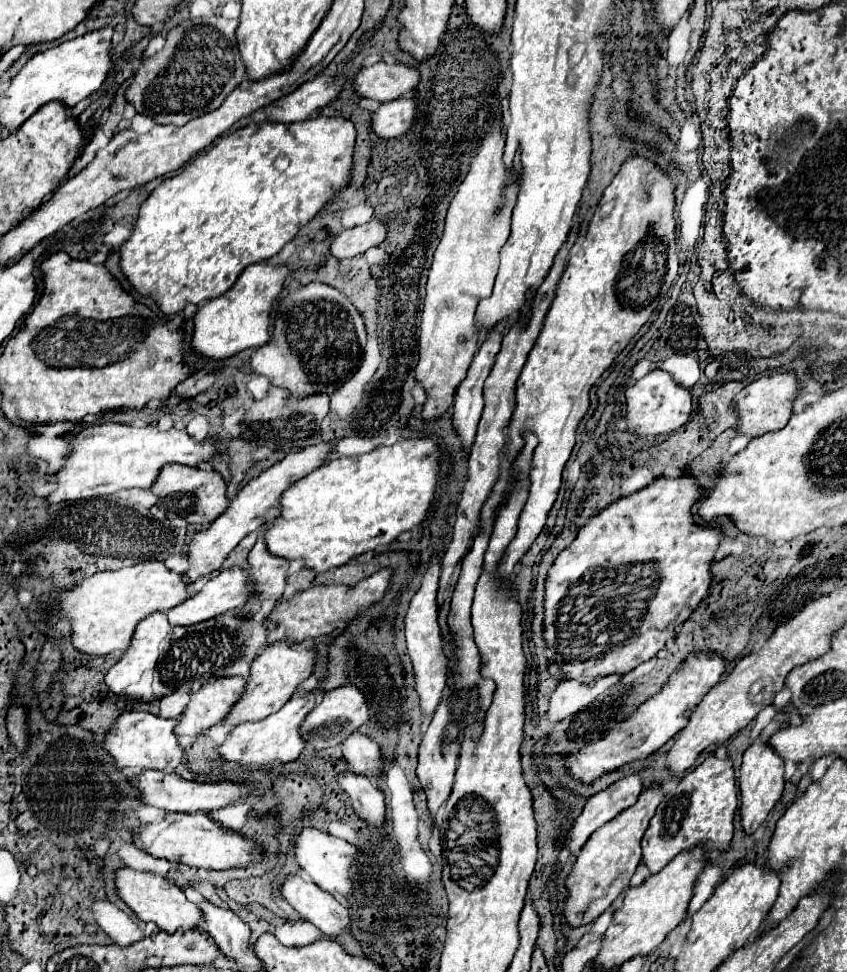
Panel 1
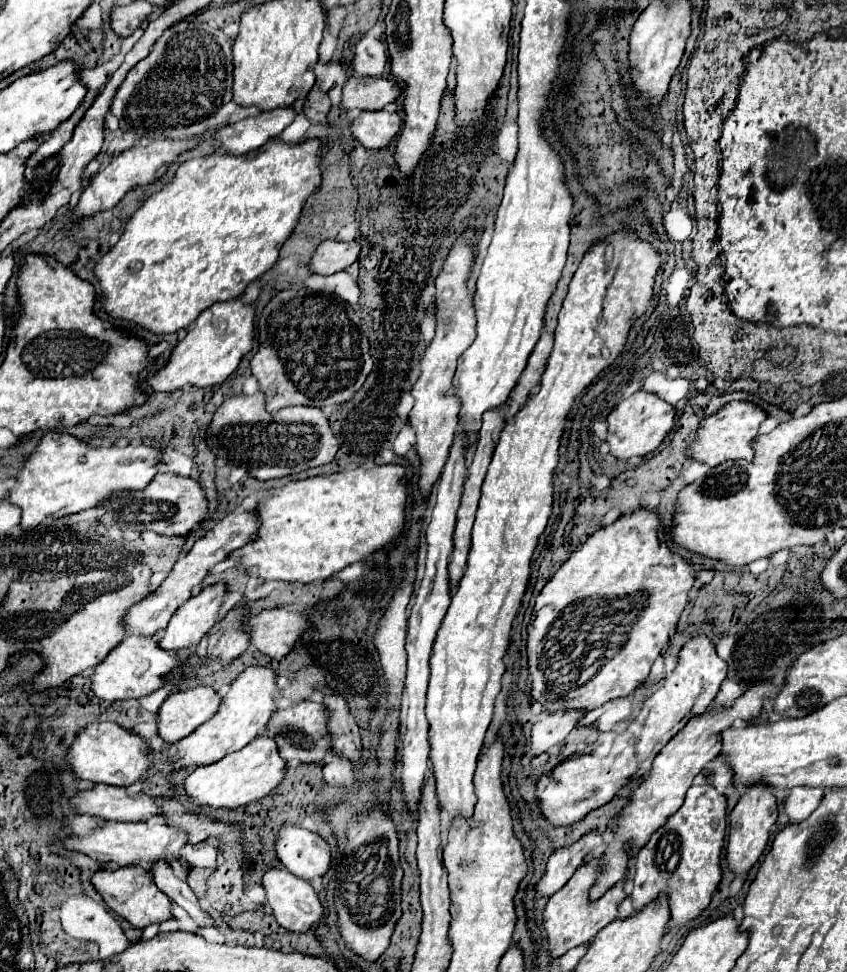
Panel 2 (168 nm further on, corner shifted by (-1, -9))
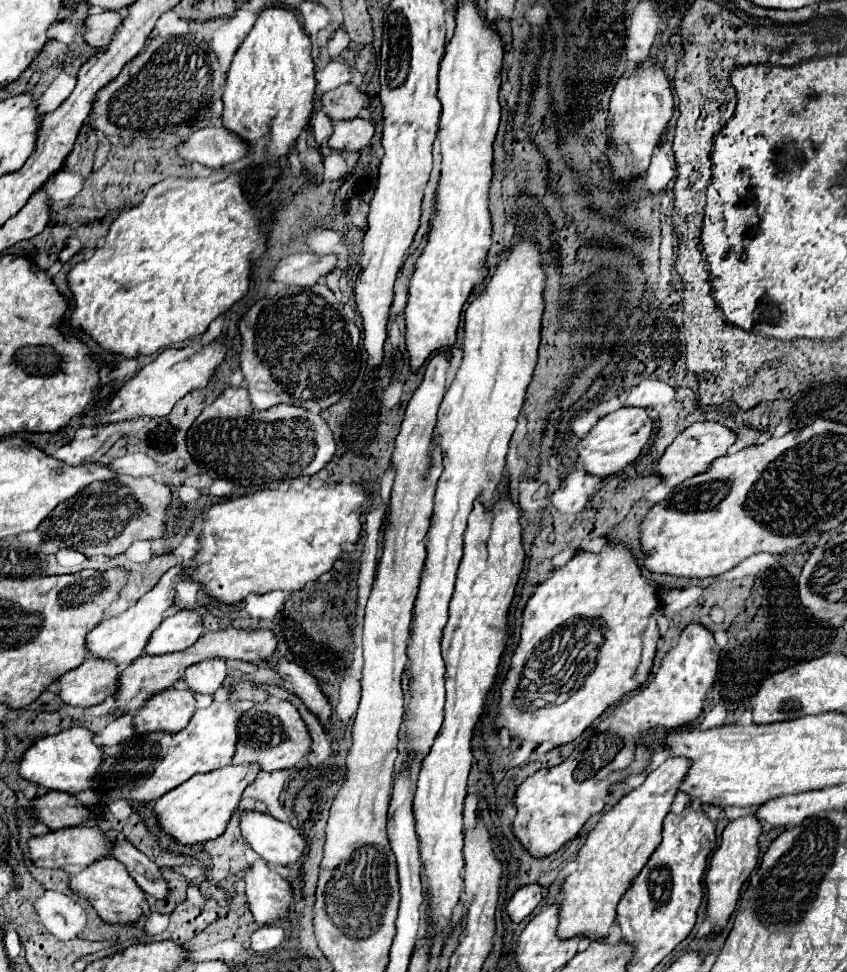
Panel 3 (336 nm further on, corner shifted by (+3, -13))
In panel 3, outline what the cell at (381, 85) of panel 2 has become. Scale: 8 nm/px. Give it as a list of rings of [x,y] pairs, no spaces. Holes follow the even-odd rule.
[[[342,84],[336,90],[330,90],[322,96],[322,110],[332,120],[348,120],[356,118],[362,108],[368,108],[372,102],[370,94],[362,92],[354,84]]]

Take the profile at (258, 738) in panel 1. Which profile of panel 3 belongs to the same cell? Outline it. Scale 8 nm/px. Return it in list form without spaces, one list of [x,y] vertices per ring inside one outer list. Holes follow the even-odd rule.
[[[230,764],[208,774],[192,776],[190,780],[186,780],[184,784],[176,786],[174,790],[166,792],[160,800],[156,800],[154,812],[160,820],[160,826],[164,828],[164,832],[174,836],[182,844],[196,844],[218,838],[226,830],[230,816],[242,798],[244,788],[248,788],[256,780],[258,772],[258,764]]]

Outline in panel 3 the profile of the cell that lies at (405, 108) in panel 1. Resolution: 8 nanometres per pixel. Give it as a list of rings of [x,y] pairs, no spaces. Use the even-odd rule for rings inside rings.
[[[362,118],[342,120],[334,124],[334,134],[328,140],[328,146],[336,150],[360,152],[366,146],[370,146],[374,132],[376,132],[376,126],[372,120],[362,120]]]

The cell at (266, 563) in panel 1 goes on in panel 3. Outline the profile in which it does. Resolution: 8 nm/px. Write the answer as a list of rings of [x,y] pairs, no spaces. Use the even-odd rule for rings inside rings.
[[[202,660],[202,664],[192,664],[186,670],[184,682],[190,690],[198,694],[214,694],[222,686],[226,676],[228,676],[226,660]]]

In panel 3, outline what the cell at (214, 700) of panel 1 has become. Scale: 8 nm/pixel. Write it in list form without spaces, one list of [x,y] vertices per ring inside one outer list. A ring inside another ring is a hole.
[[[168,688],[152,696],[142,712],[134,716],[134,728],[140,734],[146,732],[180,732],[190,722],[196,710],[196,696],[190,688]]]

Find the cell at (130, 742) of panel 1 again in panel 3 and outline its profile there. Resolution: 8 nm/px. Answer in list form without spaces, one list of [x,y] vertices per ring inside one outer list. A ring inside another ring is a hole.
[[[76,726],[76,728],[62,730],[60,734],[36,740],[34,746],[28,748],[28,752],[22,756],[20,776],[48,790],[62,790],[70,794],[90,790],[92,780],[96,778],[98,768],[102,766],[102,760],[104,760],[104,746],[96,744],[92,738],[94,738],[94,732],[90,732],[88,728]]]

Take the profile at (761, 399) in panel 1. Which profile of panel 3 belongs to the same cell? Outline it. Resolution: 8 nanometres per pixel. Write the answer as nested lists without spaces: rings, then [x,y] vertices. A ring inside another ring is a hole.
[[[696,422],[688,426],[682,434],[678,434],[678,438],[666,448],[664,456],[658,460],[658,470],[664,476],[664,482],[668,486],[678,486],[680,482],[706,472],[706,468],[710,468],[710,464],[716,458],[728,452],[728,448],[736,442],[736,438],[738,438],[736,432],[732,432],[720,422]]]

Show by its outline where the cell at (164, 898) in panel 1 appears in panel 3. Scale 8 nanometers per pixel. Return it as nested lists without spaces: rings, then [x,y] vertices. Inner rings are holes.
[[[102,858],[96,864],[84,868],[78,874],[70,876],[70,888],[86,898],[98,912],[98,916],[108,924],[134,924],[144,914],[146,896],[142,888],[136,886],[136,880],[126,872],[126,866],[114,858]]]

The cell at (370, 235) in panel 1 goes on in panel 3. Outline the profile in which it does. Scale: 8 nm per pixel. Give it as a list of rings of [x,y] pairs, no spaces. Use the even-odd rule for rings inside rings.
[[[292,254],[280,260],[276,270],[272,272],[272,280],[284,282],[284,284],[294,284],[294,286],[304,286],[310,288],[314,286],[320,278],[328,276],[338,264],[336,254]]]

